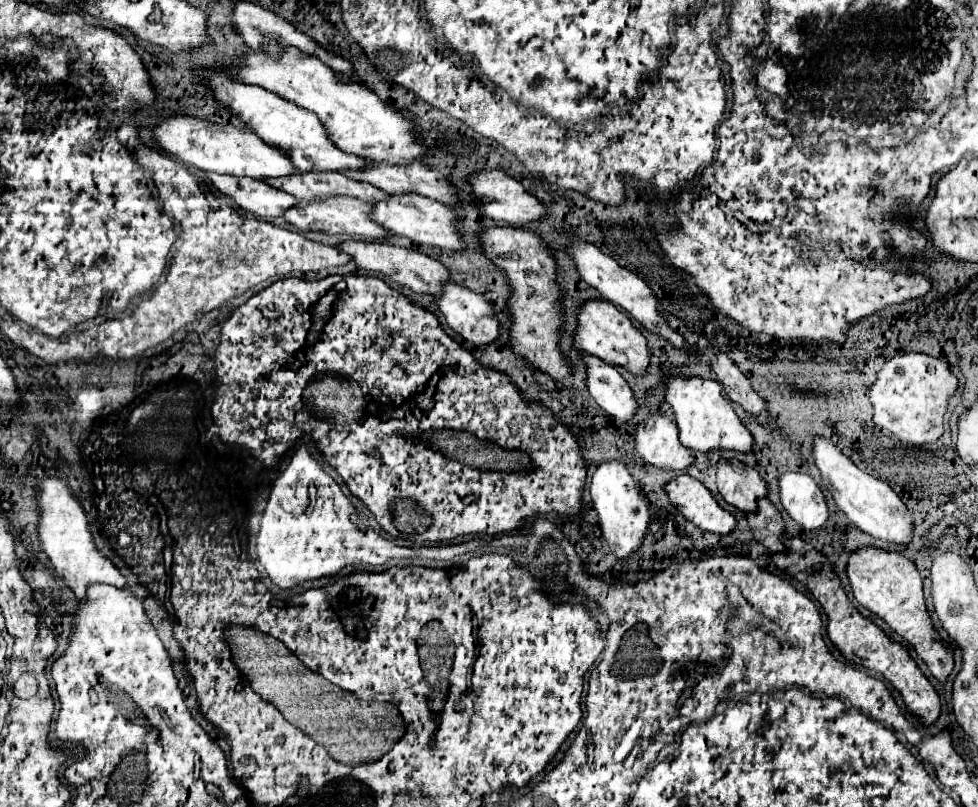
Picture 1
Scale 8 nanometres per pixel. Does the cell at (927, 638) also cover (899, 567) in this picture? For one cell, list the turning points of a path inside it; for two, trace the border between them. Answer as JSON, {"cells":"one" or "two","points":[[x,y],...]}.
{"cells":"one","points":[[912,601]]}

